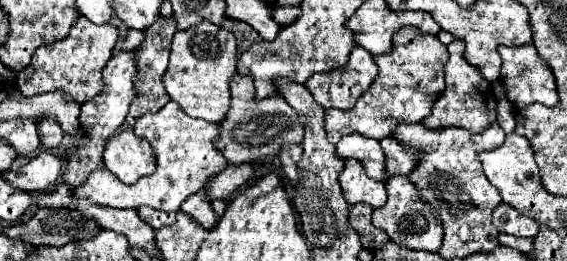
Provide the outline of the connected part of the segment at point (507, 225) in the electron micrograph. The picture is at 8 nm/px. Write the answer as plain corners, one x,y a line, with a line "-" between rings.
500,203
494,209
492,225
500,233
510,233
516,237
536,237
536,233
538,233
538,225
530,217
512,209
508,203

